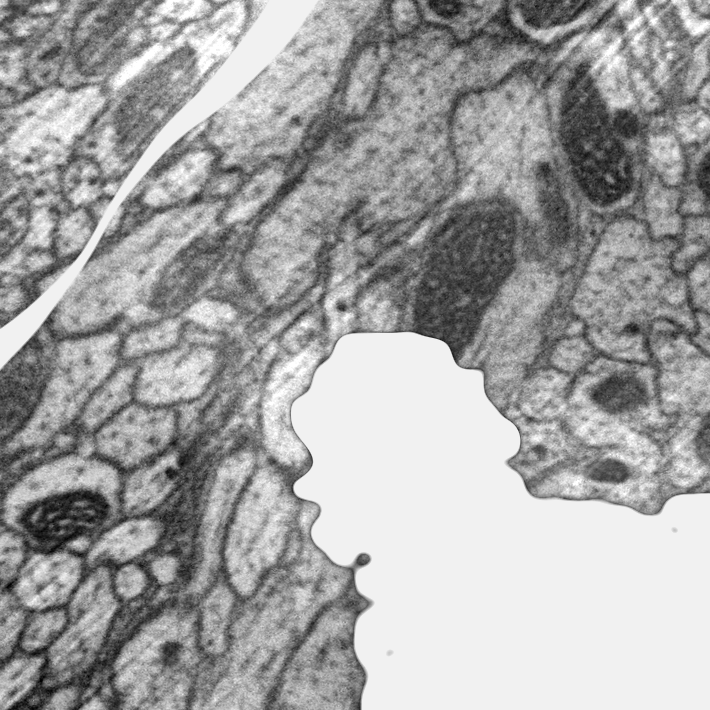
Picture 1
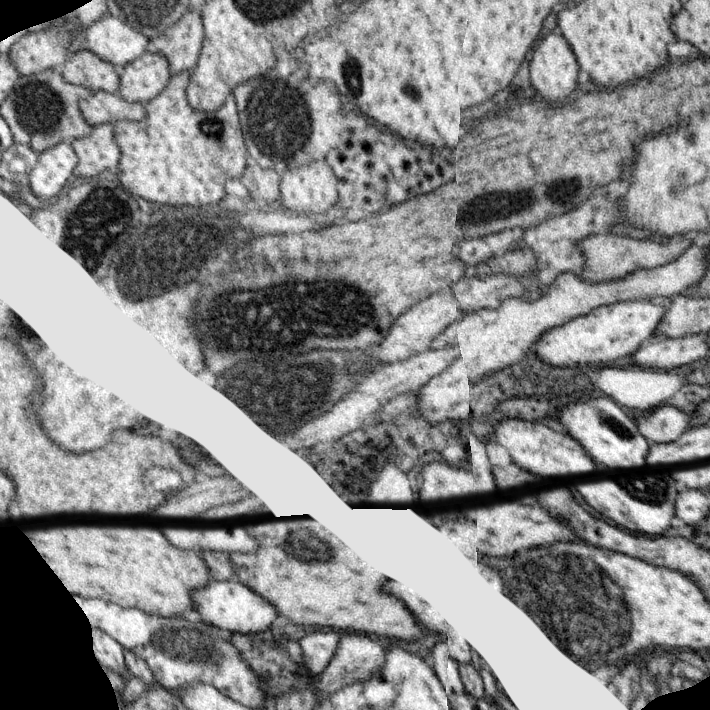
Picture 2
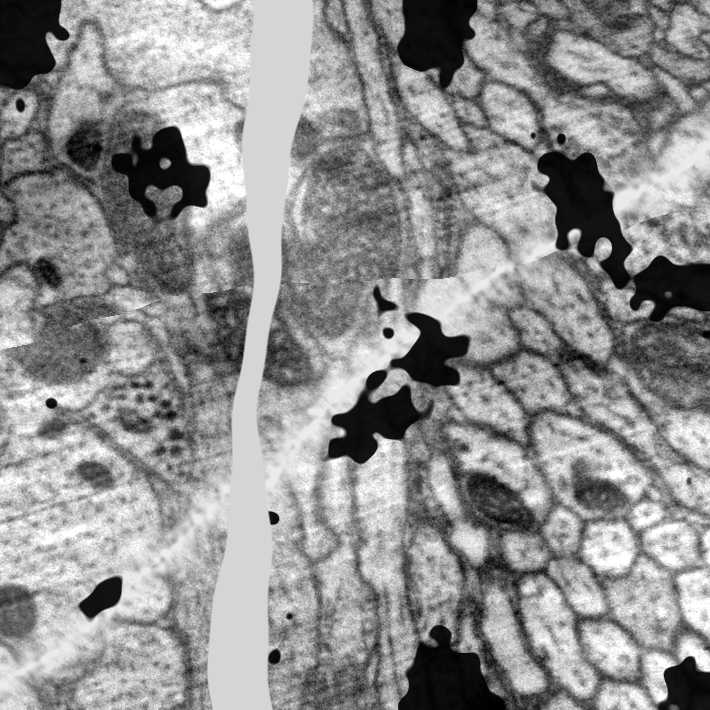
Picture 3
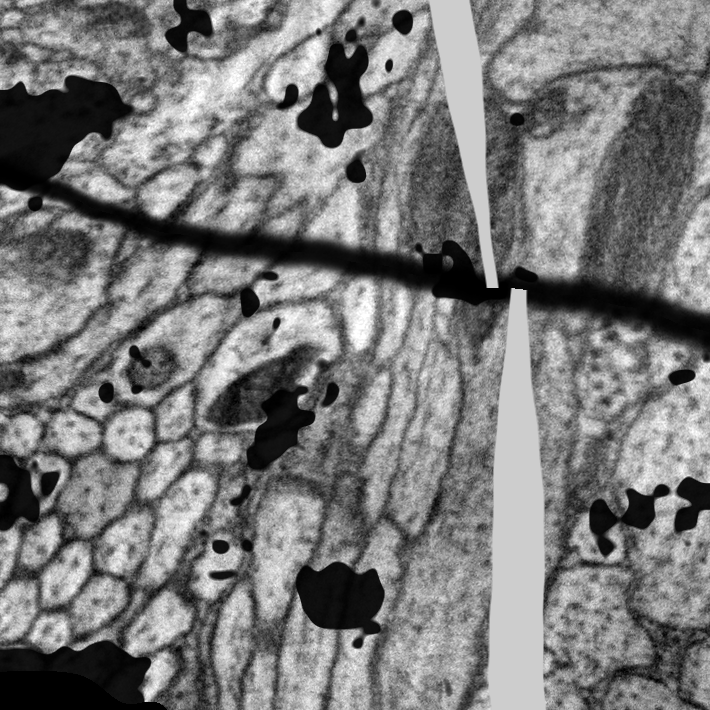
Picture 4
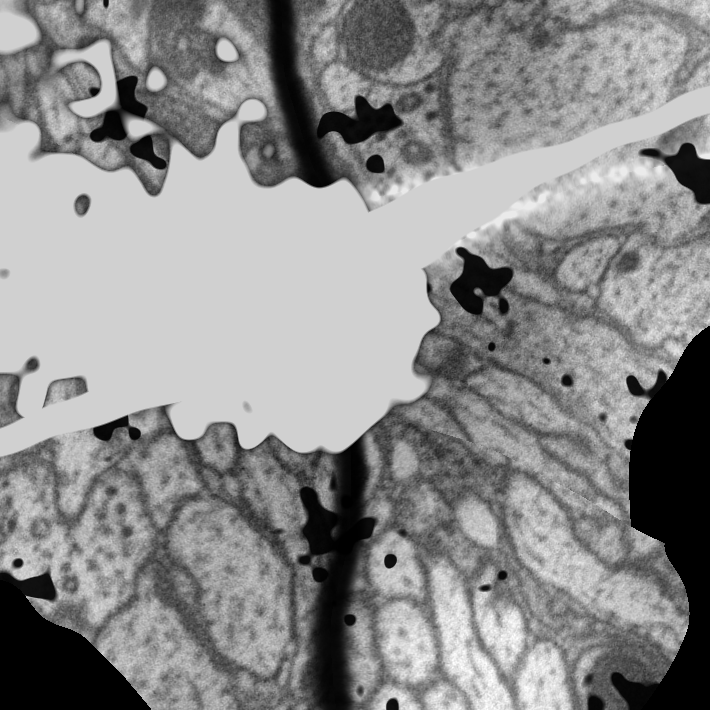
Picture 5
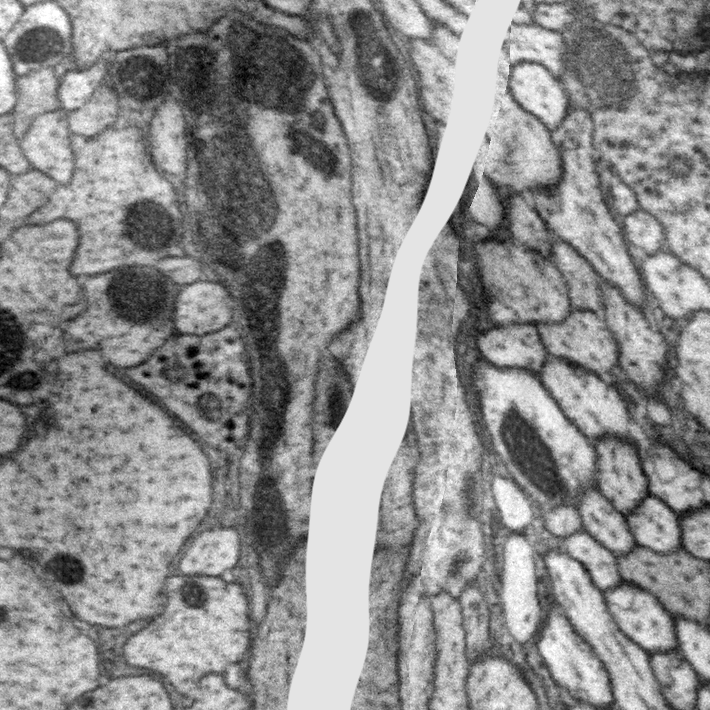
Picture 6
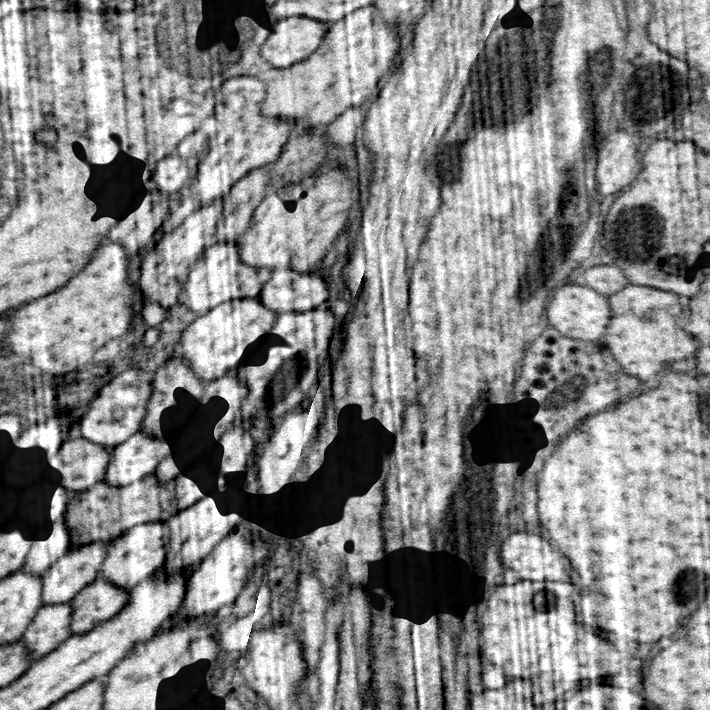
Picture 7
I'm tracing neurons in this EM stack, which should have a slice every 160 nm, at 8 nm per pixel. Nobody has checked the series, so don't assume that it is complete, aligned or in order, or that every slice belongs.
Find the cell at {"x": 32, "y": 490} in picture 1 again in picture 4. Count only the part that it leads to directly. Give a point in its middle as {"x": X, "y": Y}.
{"x": 167, "y": 353}

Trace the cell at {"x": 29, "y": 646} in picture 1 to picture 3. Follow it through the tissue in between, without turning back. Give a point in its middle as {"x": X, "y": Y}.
{"x": 582, "y": 590}

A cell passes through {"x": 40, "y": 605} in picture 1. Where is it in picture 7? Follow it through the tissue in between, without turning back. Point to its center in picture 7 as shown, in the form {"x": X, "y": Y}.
{"x": 137, "y": 458}

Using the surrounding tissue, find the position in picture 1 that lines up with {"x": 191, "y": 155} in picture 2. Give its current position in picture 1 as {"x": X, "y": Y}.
{"x": 627, "y": 297}

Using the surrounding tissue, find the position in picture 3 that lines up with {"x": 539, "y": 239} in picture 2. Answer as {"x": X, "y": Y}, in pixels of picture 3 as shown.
{"x": 325, "y": 528}

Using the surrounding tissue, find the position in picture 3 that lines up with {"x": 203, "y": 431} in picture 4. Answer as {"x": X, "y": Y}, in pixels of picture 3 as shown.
{"x": 523, "y": 520}

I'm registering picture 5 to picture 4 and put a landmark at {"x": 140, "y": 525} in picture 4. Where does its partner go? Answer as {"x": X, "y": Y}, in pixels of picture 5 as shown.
{"x": 411, "y": 651}

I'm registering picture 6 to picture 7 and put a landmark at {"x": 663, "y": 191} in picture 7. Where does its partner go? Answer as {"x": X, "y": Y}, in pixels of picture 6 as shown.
{"x": 120, "y": 177}

